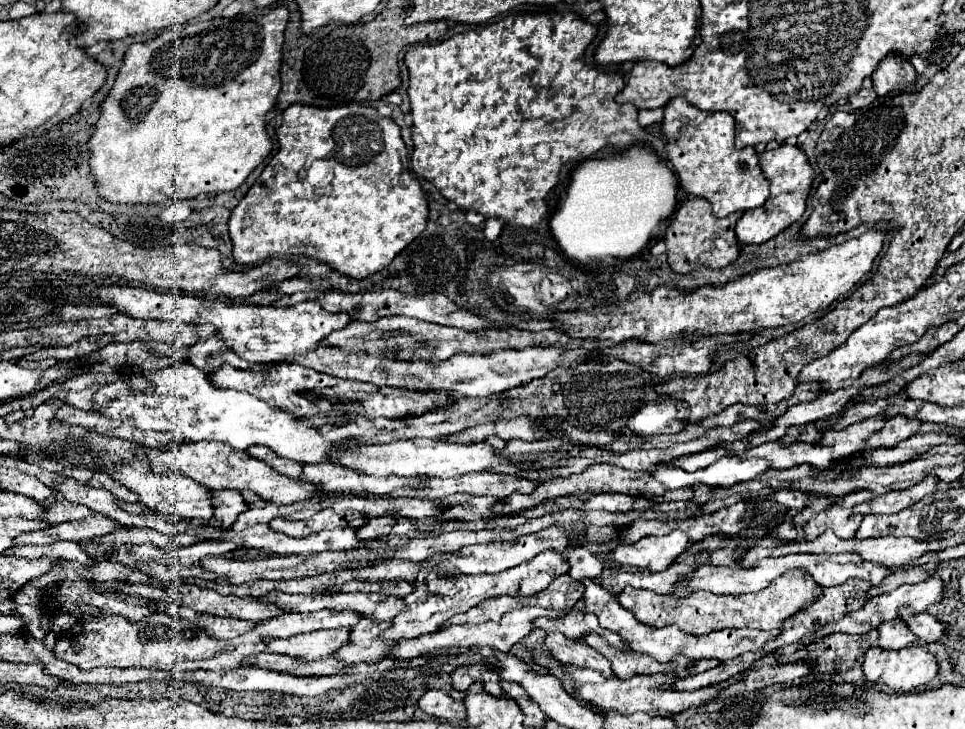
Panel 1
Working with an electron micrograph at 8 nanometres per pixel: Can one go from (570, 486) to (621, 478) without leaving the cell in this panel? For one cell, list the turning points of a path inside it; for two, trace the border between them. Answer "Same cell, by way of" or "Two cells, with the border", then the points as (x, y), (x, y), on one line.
Same cell, by way of (596, 475)

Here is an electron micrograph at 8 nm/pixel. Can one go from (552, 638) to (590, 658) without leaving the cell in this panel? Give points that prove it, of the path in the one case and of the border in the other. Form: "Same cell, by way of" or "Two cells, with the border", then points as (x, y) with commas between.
Same cell, by way of (571, 652)

